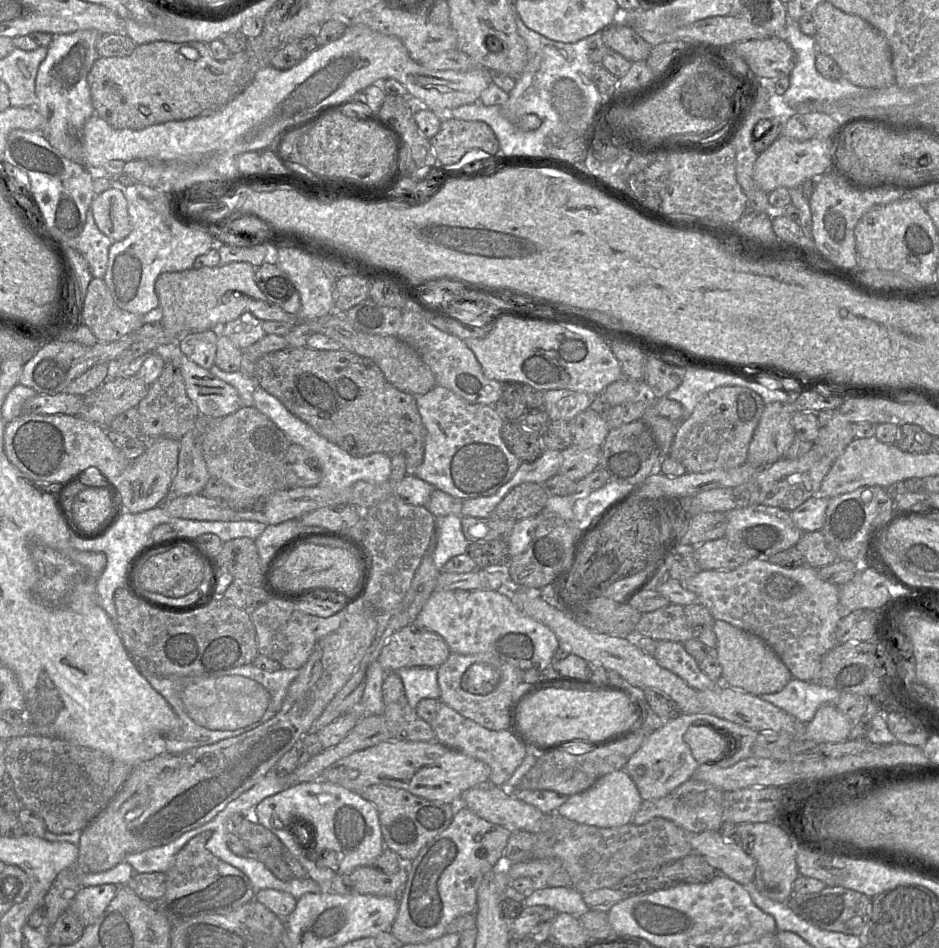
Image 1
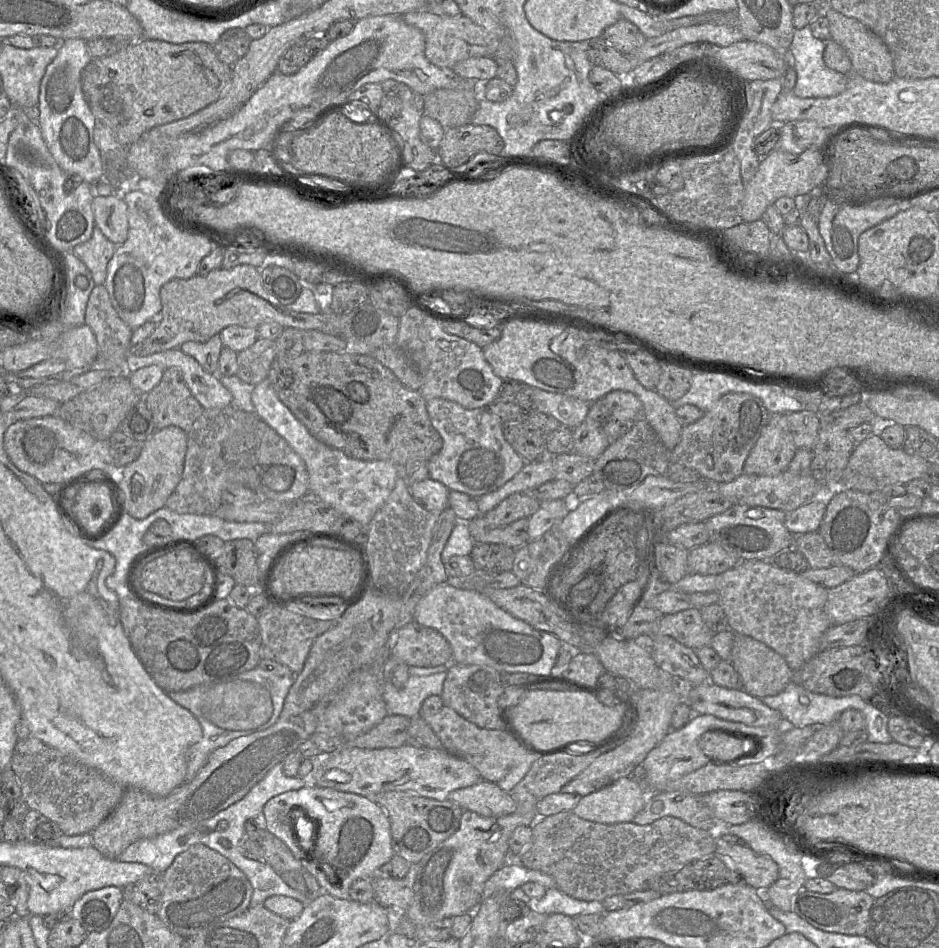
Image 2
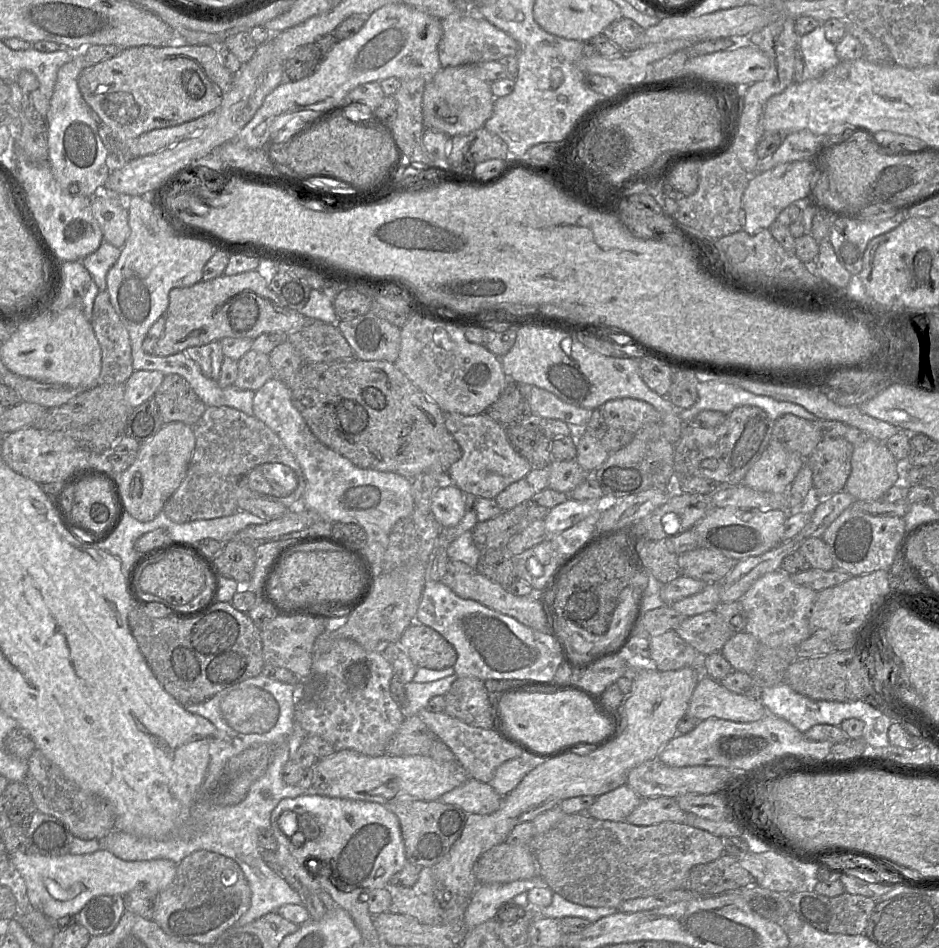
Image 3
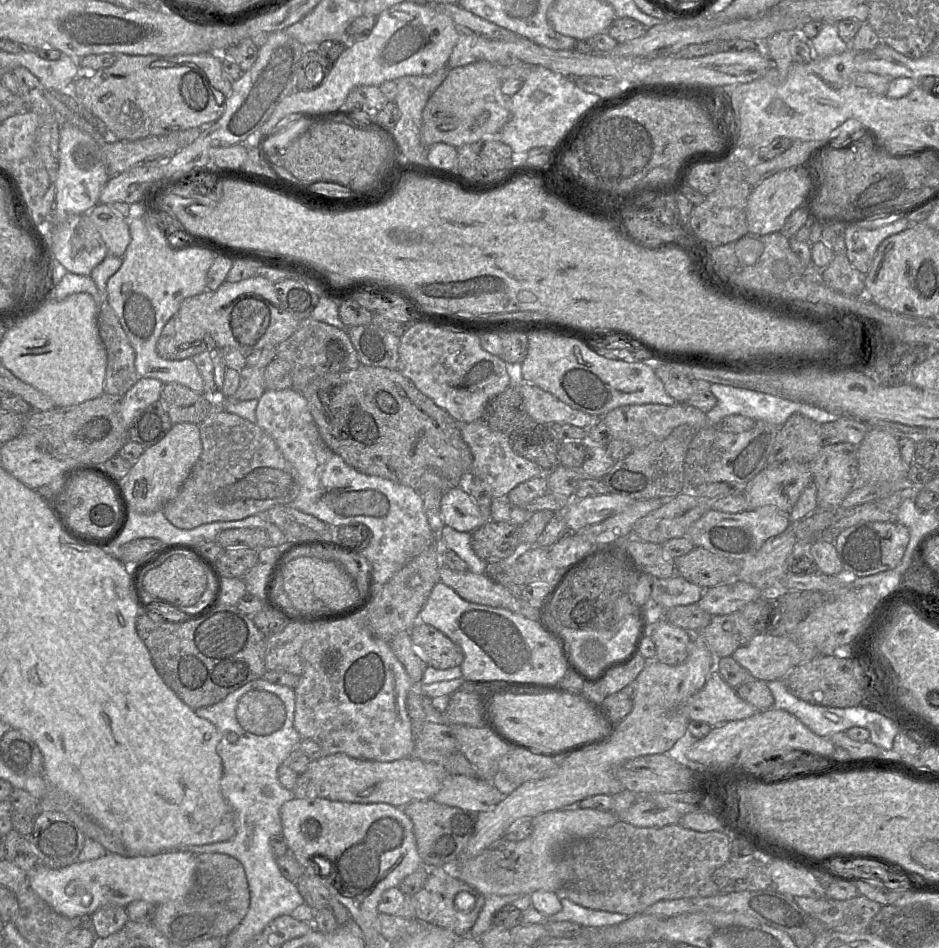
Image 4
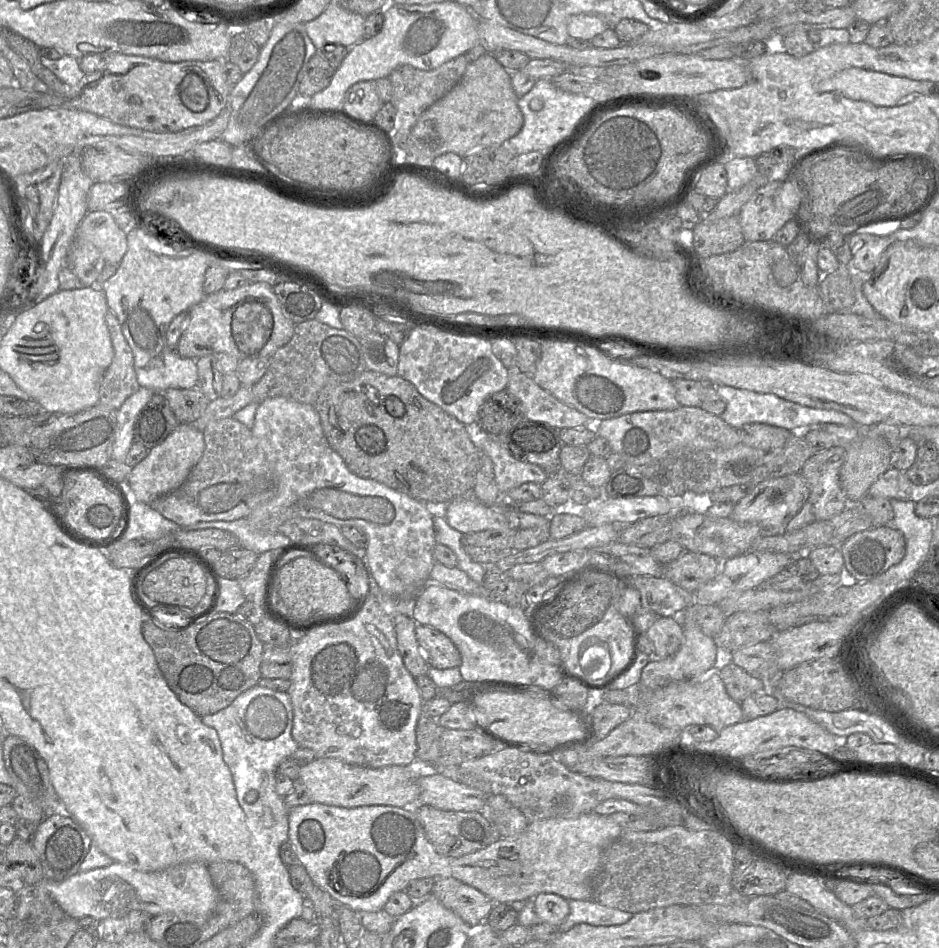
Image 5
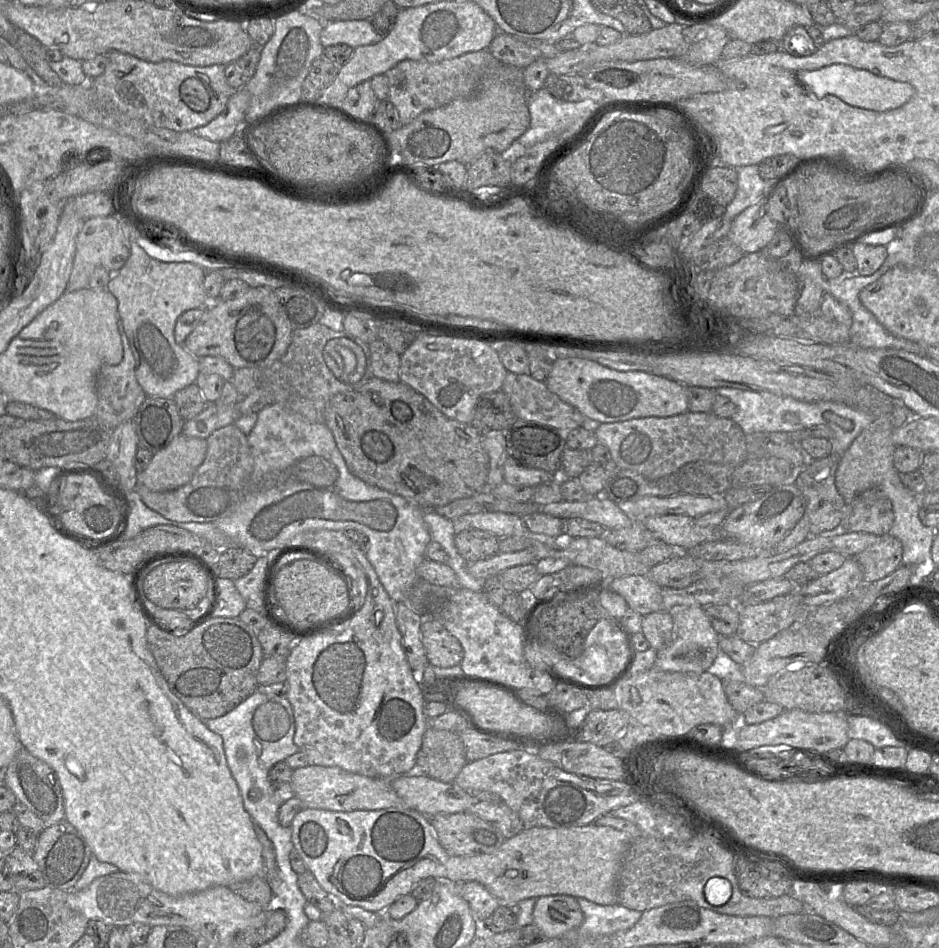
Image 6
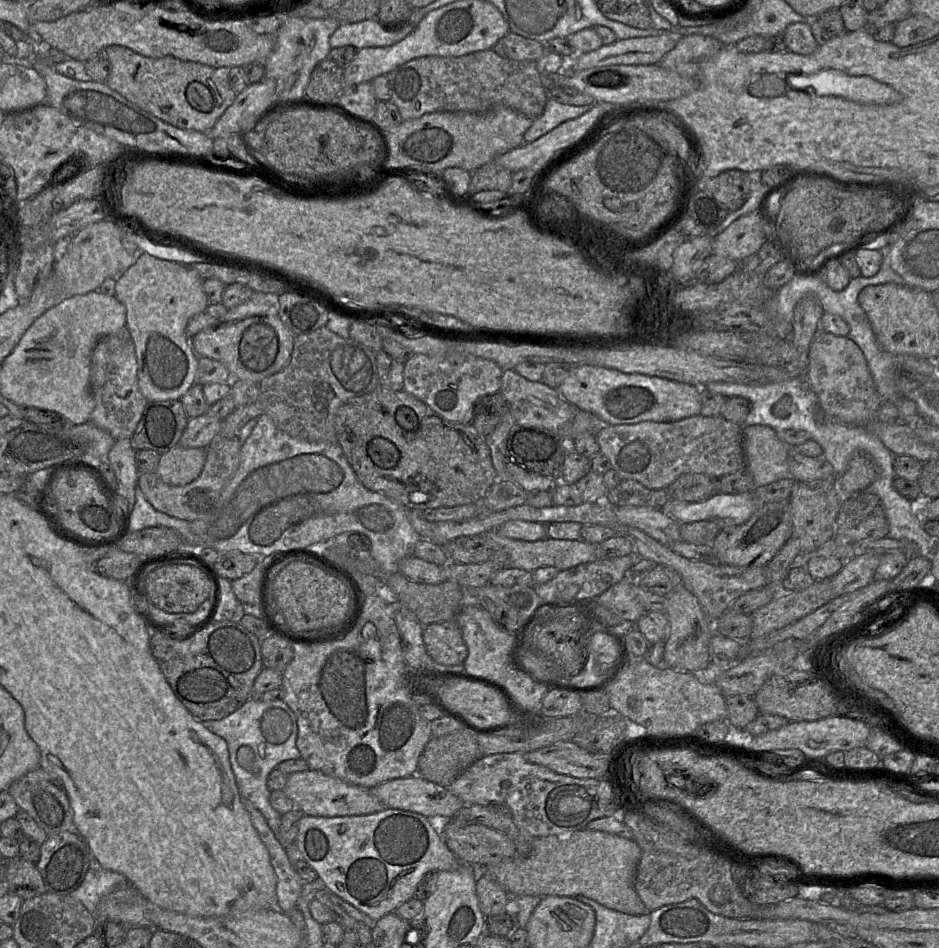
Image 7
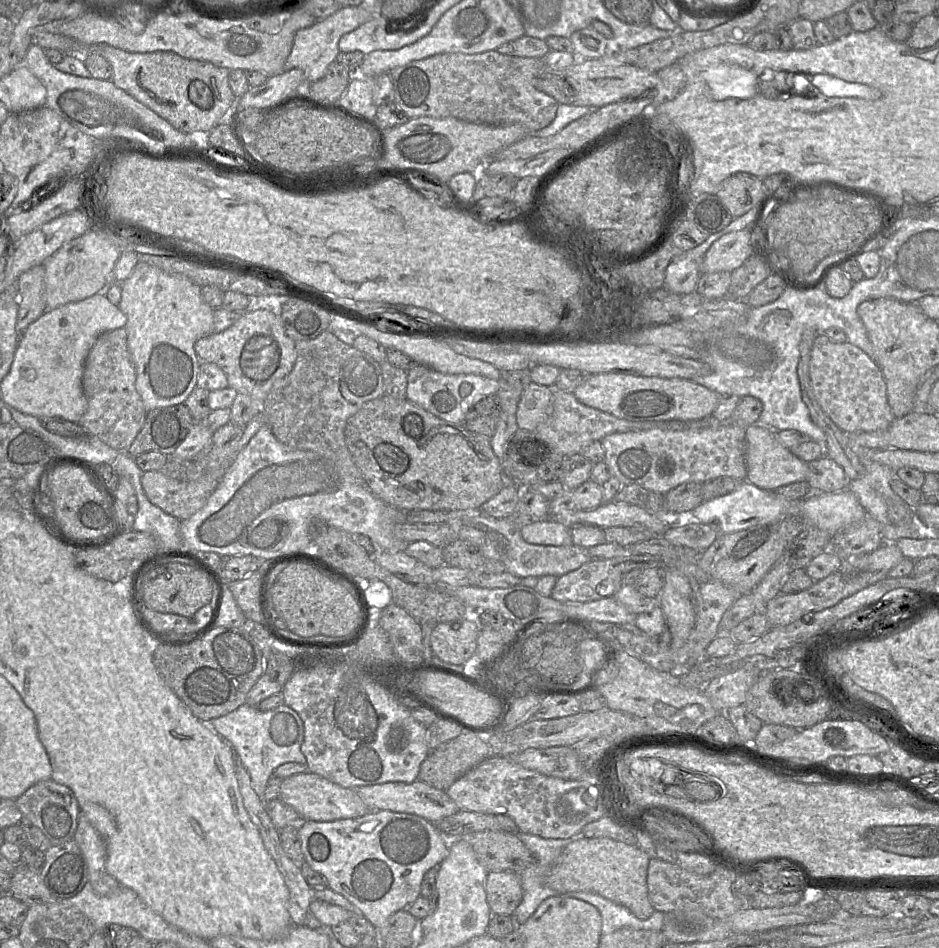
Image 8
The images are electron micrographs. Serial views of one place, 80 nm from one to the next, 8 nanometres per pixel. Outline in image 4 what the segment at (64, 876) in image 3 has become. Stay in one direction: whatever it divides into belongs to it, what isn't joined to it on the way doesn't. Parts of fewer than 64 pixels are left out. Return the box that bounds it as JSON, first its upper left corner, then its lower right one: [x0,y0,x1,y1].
[27,851,197,919]

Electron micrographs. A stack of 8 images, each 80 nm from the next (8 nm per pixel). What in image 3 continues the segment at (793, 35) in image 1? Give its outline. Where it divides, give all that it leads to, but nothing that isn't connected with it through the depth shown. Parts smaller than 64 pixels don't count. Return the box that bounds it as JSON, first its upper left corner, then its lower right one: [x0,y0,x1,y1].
[798,25,840,80]

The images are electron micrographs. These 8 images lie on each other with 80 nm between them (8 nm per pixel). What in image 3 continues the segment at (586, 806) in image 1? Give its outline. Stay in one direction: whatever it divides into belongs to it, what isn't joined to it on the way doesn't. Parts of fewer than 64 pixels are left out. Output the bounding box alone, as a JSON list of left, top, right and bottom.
[585,784,641,822]

